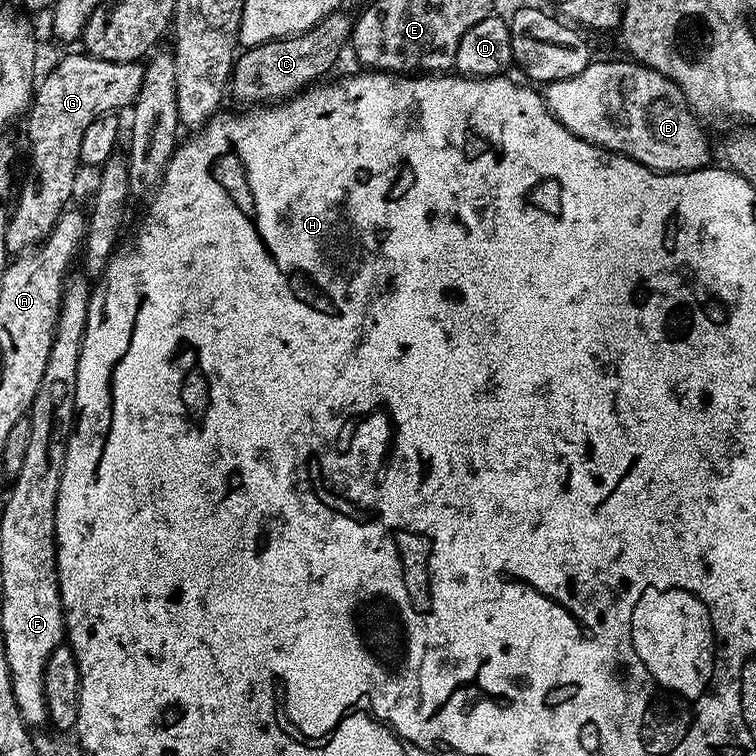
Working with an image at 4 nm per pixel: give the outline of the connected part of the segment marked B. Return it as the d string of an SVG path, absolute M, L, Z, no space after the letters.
M628 58L623 59L600 60L597 64L596 61L589 62L582 74L543 85L542 95L554 118L578 138L596 144L607 152L628 156L654 172L692 172L705 167L709 163L708 136L679 86L652 68L646 68Z

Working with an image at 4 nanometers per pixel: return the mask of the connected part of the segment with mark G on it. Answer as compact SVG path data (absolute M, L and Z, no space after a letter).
M64 54L57 64L57 68L49 74L48 77L41 79L34 89L32 97L32 107L26 113L26 121L28 120L28 142L26 138L26 152L28 148L28 173L24 176L24 185L19 185L18 195L15 197L16 208L11 209L8 217L8 229L6 230L6 242L8 243L9 253L19 254L29 248L35 248L45 240L47 236L54 230L54 226L58 222L58 218L69 207L68 199L72 196L72 191L76 188L76 171L82 168L80 162L80 151L82 150L82 134L86 134L86 126L90 126L90 122L94 122L94 118L104 115L105 112L113 110L121 110L120 108L127 109L129 105L135 101L136 96L140 92L142 86L142 78L144 77L144 64L140 62L106 62L97 56L90 56L87 54L79 54L80 56L70 56Z

